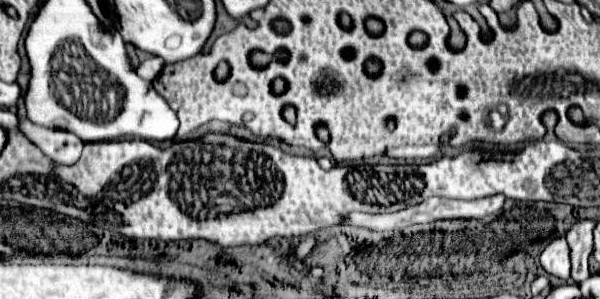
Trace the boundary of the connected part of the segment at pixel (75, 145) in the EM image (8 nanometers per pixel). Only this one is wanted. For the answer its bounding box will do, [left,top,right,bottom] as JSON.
[17,107,83,165]

